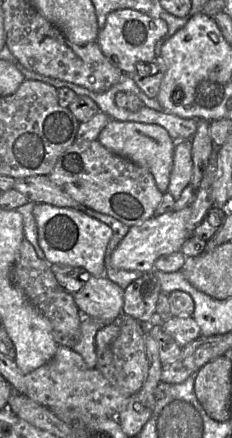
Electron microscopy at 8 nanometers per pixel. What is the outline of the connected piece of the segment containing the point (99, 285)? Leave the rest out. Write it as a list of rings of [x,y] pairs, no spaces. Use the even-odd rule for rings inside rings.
[[[85,275],[82,287],[73,299],[81,312],[106,326],[121,316],[123,296],[124,289],[106,276]]]

